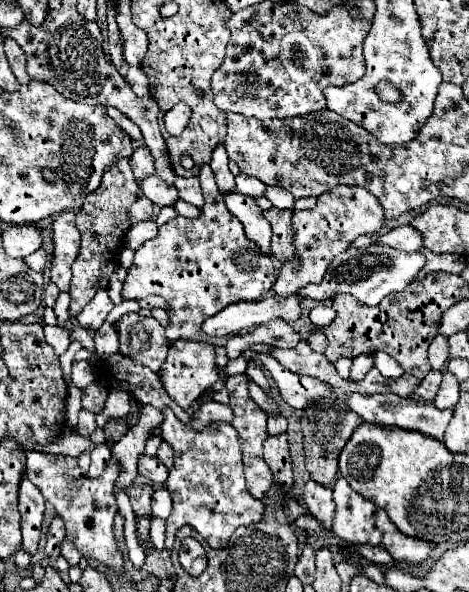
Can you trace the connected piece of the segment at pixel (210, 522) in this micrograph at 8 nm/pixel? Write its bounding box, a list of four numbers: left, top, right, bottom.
[161,408,265,550]

